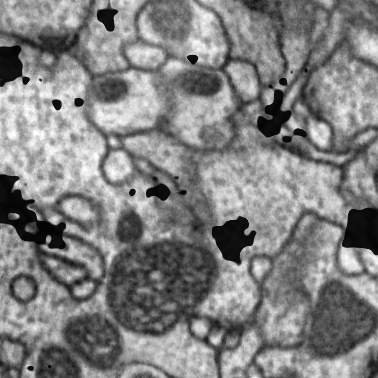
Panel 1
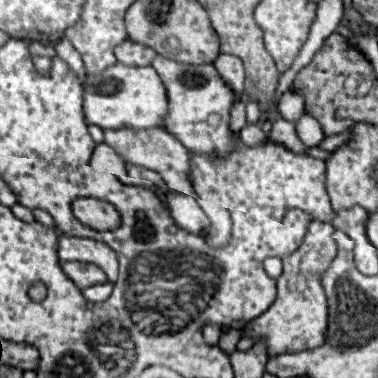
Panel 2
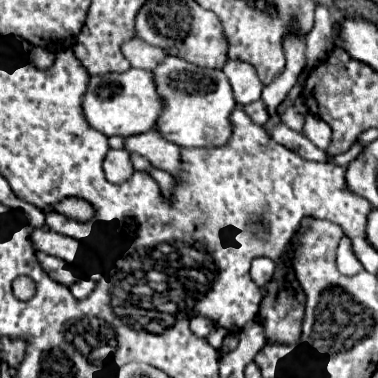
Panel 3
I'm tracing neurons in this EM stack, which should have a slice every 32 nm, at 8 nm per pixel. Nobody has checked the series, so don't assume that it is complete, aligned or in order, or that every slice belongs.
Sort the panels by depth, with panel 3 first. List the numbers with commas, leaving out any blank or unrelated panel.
3, 1, 2

